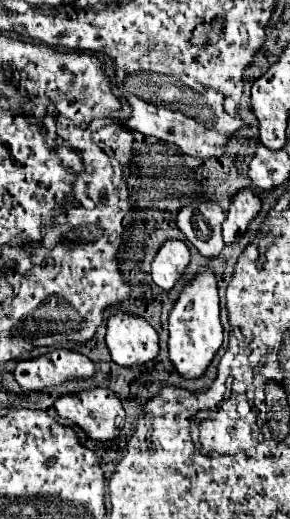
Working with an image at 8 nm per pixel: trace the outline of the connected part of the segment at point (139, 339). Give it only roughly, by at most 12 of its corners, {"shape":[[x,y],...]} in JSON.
{"shape":[[116,310],[106,346],[120,366],[158,354],[158,334],[142,316]]}

